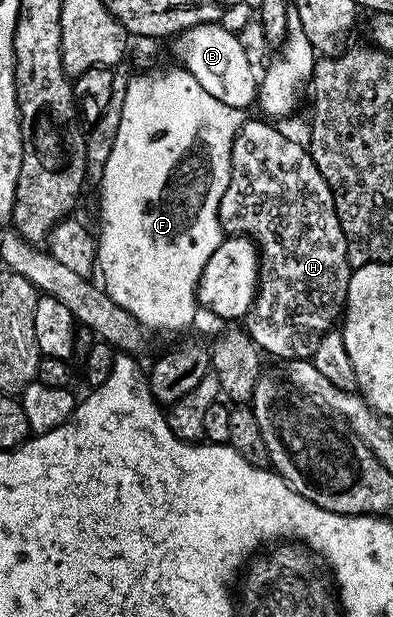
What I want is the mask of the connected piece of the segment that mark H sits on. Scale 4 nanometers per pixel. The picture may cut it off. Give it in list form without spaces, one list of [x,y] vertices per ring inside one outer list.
[[[267,119],[261,121],[244,120],[242,127],[235,132],[235,142],[231,145],[231,170],[229,171],[229,187],[225,187],[225,195],[221,195],[219,204],[219,226],[224,234],[232,237],[250,237],[258,249],[259,277],[258,289],[251,305],[250,312],[245,318],[245,330],[248,336],[255,341],[264,354],[272,353],[275,357],[283,357],[284,362],[302,361],[314,358],[317,351],[317,343],[340,320],[347,303],[347,284],[352,275],[352,267],[347,261],[347,240],[341,231],[341,223],[337,219],[337,211],[333,203],[333,195],[329,191],[329,185],[317,171],[317,163],[313,163],[308,146],[298,145],[291,137],[286,137],[279,129],[274,129],[272,122]]]

